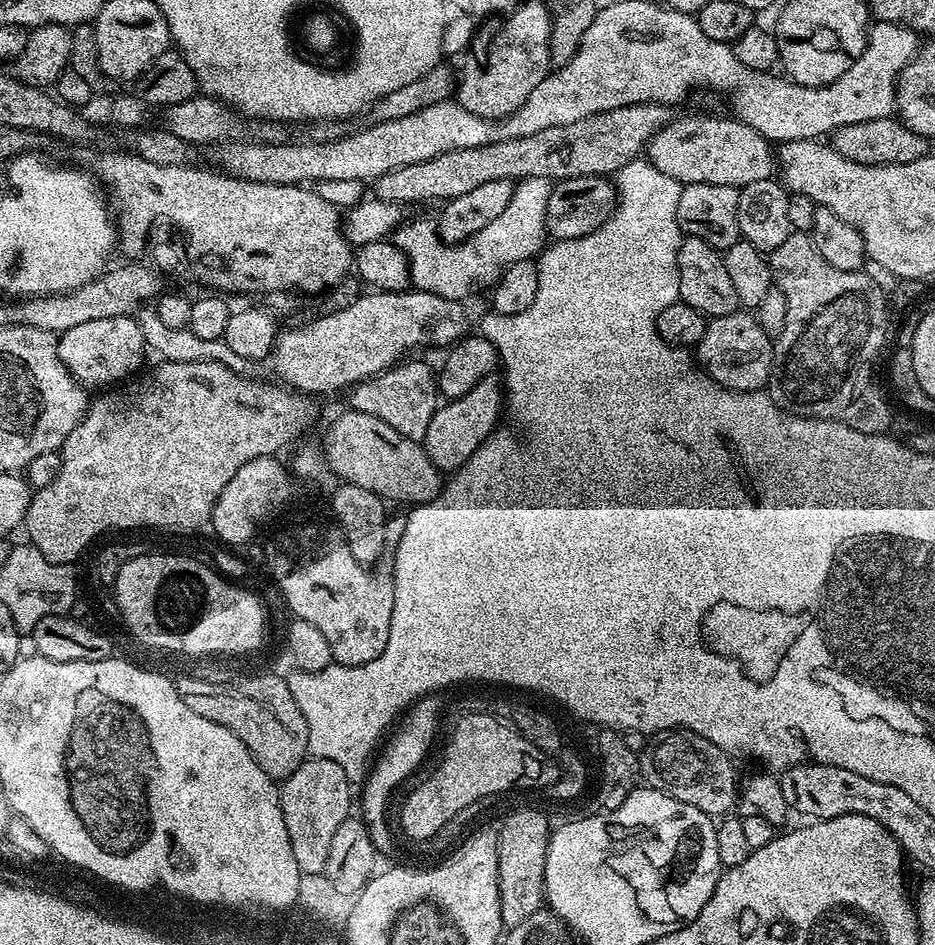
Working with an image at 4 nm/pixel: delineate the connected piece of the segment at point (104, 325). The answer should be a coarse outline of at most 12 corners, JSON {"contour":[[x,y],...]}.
{"contour":[[132,316],[59,333],[66,370],[100,389],[127,381],[146,353]]}

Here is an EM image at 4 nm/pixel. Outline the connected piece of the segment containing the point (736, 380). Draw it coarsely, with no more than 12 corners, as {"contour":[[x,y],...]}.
{"contour":[[748,310],[708,320],[699,367],[733,392],[759,392],[774,340]]}

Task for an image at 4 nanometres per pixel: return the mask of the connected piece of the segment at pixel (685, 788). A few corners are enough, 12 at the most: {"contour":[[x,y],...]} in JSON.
{"contour":[[687,730],[638,755],[647,787],[713,818],[737,807],[733,757]]}

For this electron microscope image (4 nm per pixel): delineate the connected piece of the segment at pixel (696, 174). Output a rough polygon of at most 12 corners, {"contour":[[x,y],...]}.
{"contour":[[739,118],[669,119],[646,159],[682,186],[747,189],[773,145]]}

